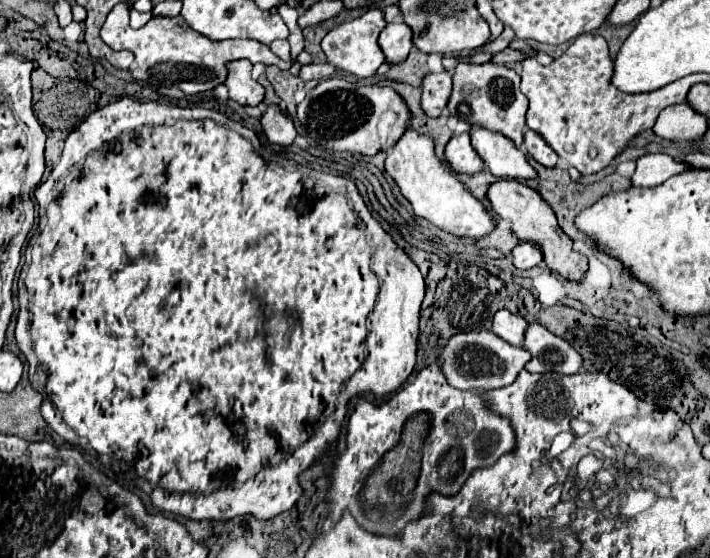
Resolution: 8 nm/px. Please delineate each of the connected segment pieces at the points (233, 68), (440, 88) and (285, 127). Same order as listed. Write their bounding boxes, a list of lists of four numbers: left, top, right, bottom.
[[228,61,264,105],[420,71,452,117],[262,105,296,147]]

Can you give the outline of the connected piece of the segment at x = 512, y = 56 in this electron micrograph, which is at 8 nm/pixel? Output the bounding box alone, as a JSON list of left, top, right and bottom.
[492,47,524,65]

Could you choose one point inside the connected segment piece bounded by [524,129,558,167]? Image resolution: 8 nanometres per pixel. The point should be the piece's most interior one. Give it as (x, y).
(536, 148)

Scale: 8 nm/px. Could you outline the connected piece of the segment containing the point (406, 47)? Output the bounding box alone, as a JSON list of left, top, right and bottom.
[380,23,412,65]

